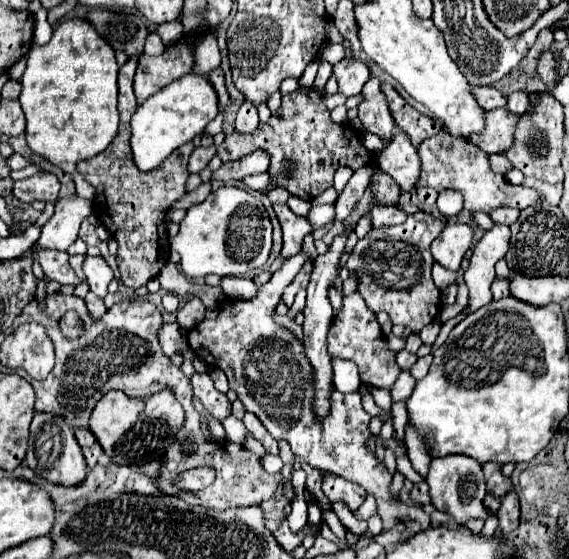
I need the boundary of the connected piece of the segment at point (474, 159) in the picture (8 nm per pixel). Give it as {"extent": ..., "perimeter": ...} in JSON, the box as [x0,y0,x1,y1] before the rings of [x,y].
{"extent":[416,128,540,214],"perimeter":[[[442,128],[436,136],[424,140],[418,146],[418,156],[422,162],[422,168],[420,168],[416,188],[430,186],[436,192],[440,192],[444,188],[460,190],[464,196],[464,208],[466,210],[490,214],[492,210],[502,208],[502,206],[522,210],[522,208],[528,208],[528,206],[540,202],[540,194],[536,190],[510,184],[504,178],[504,174],[496,174],[490,168],[486,152],[482,152],[476,144],[470,144],[470,140],[464,136],[450,136],[450,132],[446,132],[446,128]]]}

